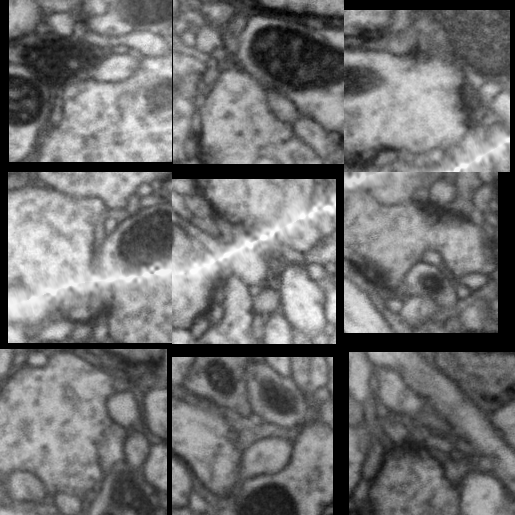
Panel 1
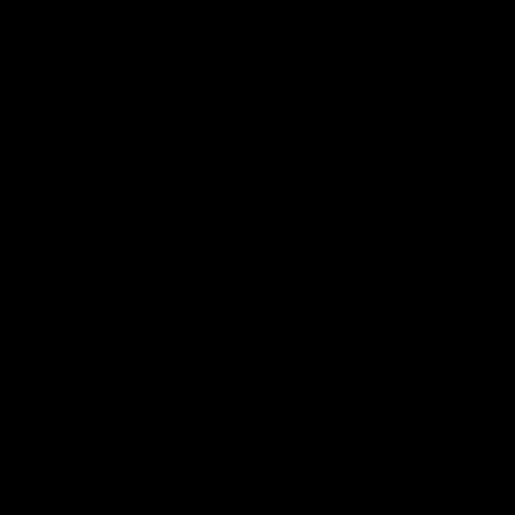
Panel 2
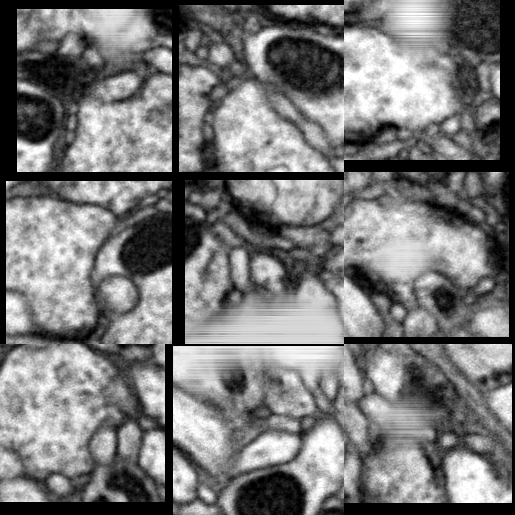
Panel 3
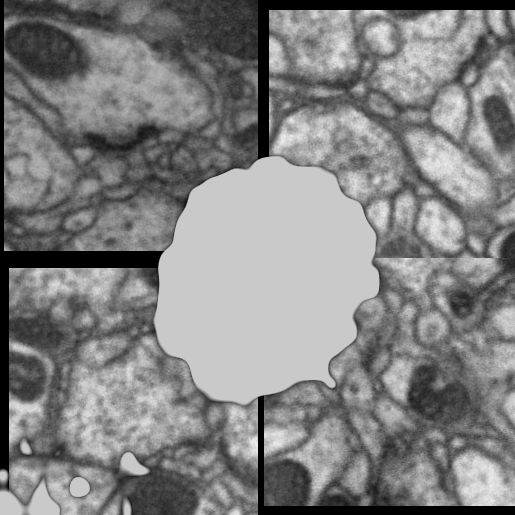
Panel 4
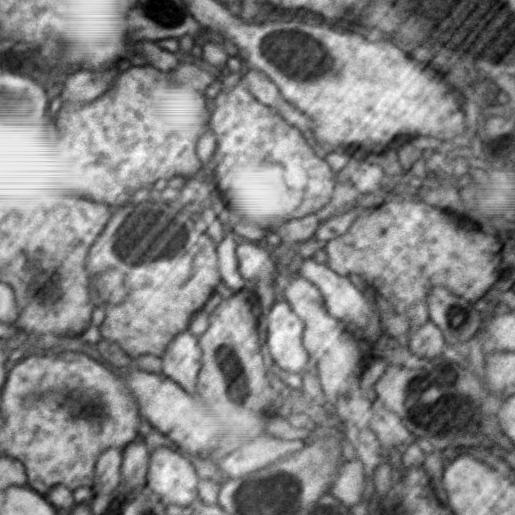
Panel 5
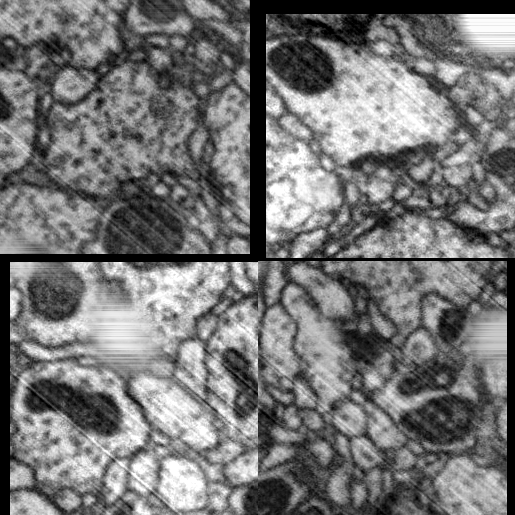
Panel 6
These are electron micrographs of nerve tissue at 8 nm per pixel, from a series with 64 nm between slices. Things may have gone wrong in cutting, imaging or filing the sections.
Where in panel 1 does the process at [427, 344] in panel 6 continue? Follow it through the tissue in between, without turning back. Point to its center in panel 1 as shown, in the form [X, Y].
[415, 307]

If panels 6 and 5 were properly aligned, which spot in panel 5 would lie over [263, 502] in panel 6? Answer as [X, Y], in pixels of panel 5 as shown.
[271, 499]

